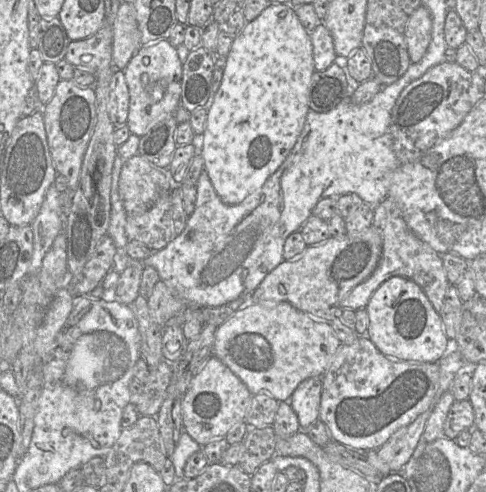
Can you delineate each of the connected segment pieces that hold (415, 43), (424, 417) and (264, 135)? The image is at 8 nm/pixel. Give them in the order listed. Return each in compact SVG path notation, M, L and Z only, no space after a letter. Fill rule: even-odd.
M420 5L411 15L405 39L411 63L420 62L432 40L432 15L424 5Z
M430 408L407 426L398 429L384 445L376 450L377 457L390 468L390 472L402 471L409 461L422 439L431 412Z
M290 3L270 4L257 18L246 22L239 35L233 39L230 51L226 58L220 87L208 110L204 133L202 136L197 136L200 137L200 155L204 160L204 170L207 172L217 195L223 203L227 205L237 205L243 202L247 196L261 188L285 161L298 141L306 123L306 117L310 110L309 87L315 70L313 45L310 33L305 30L295 12L295 9Z

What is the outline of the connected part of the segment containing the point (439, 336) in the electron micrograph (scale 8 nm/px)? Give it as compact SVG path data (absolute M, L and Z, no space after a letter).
M393 276L384 281L365 309L369 316L366 336L392 361L438 363L451 348L440 314L422 288L412 280Z

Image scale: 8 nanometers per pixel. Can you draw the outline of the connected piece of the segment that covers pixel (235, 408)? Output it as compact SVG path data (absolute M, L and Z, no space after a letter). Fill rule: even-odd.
M215 355L209 357L192 379L182 400L182 423L187 432L201 447L224 438L236 424L245 422L252 394L241 379Z

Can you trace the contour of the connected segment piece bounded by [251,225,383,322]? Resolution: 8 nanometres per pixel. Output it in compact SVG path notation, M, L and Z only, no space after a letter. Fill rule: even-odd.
M371 225L363 232L346 235L342 238L329 237L319 244L308 246L296 258L283 260L277 265L252 292L251 301L287 302L310 317L330 322L342 310L342 301L348 293L375 270L381 258L382 244L383 239L380 230Z

